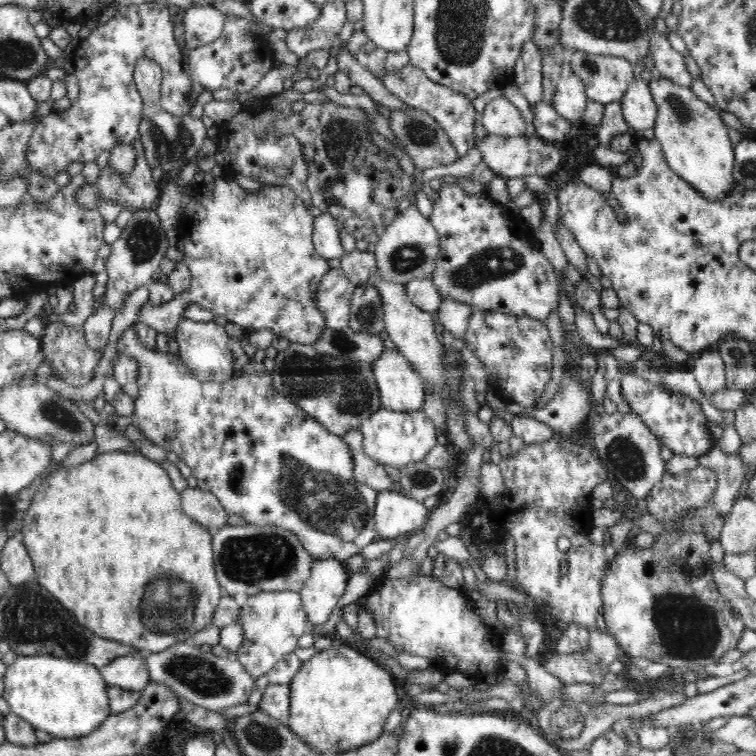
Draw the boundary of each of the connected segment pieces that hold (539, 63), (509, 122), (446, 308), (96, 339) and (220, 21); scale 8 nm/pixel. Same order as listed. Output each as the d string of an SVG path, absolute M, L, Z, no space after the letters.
M528 40L522 48L522 55L515 63L514 84L526 97L529 104L544 102L543 99L543 57L533 41Z
M502 96L486 106L481 120L482 127L492 135L513 137L526 134L526 120L518 108Z
M448 297L442 299L436 317L442 322L443 328L449 330L456 340L461 343L468 330L468 322L474 307Z
M102 301L93 313L83 322L84 334L88 347L94 351L103 351L108 344L108 335L114 318L114 309Z
M195 4L184 14L184 36L188 49L199 48L211 44L222 35L225 15L212 4L196 6Z

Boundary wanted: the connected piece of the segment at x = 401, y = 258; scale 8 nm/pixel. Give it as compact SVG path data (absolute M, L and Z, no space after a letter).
M416 203L410 205L394 218L375 244L373 253L378 262L378 275L386 281L405 284L412 279L432 276L442 254L440 238L430 219L418 211Z

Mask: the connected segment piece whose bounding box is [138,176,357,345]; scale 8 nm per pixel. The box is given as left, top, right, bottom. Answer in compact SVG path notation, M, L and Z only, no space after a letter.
M227 176L208 179L188 202L183 218L189 226L183 261L191 272L190 287L168 303L143 305L138 316L142 324L174 338L176 324L185 318L184 310L190 304L198 304L211 310L218 320L239 324L248 333L267 328L292 343L305 345L319 340L324 328L338 332L349 327L350 298L357 286L341 268L331 269L316 252L311 238L315 217L292 188L265 185L248 193Z

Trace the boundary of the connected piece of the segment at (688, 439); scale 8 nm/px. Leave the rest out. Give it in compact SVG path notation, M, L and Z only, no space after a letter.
M632 373L618 377L621 384L623 399L636 415L638 415L650 429L650 432L659 438L662 445L670 447L674 454L685 454L687 457L699 458L708 454L717 442L706 426L700 403L684 394L666 390L656 386L647 379Z

